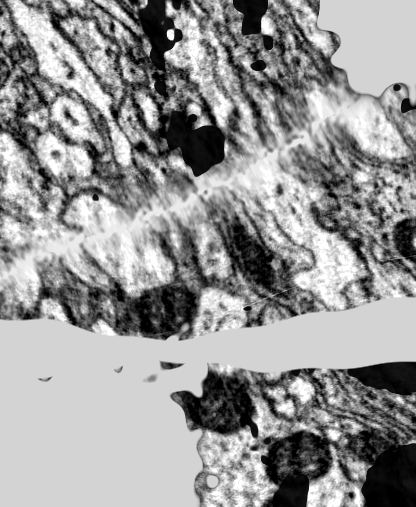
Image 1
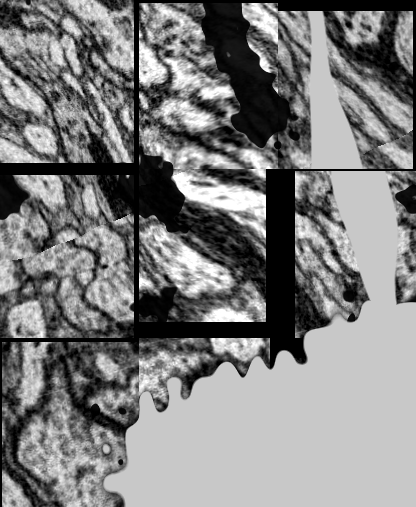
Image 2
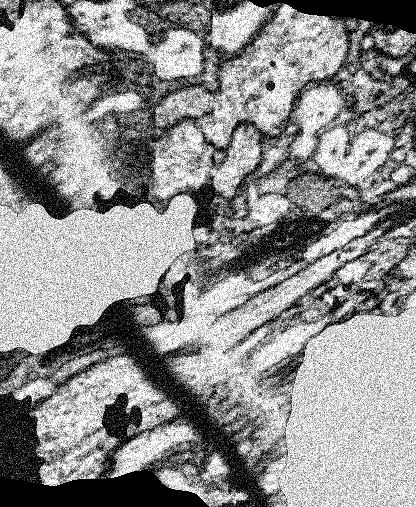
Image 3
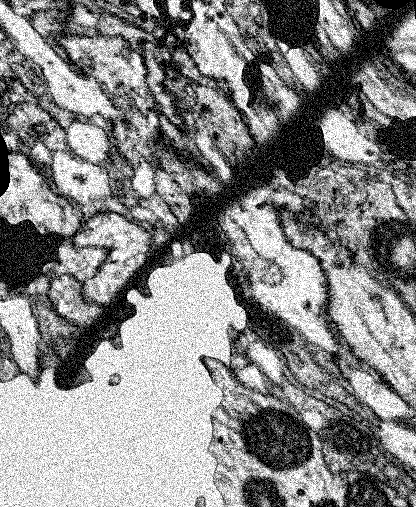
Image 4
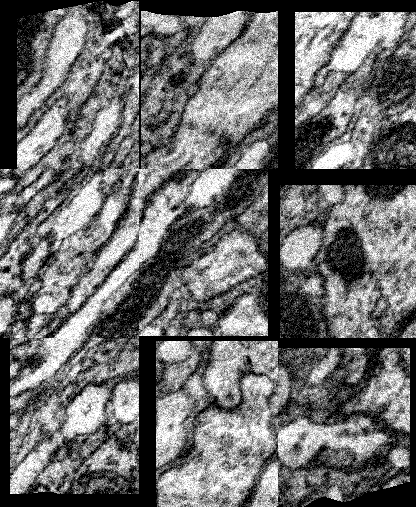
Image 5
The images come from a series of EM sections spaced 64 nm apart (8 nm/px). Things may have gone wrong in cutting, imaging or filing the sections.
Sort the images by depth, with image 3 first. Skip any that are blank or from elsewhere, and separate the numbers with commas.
3, 5, 2, 4, 1

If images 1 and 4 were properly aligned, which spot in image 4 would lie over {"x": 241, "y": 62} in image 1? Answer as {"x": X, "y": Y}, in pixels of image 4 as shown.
{"x": 281, "y": 98}

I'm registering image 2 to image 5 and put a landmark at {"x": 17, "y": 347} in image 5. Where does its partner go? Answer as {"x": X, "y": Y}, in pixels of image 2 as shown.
{"x": 86, "y": 49}

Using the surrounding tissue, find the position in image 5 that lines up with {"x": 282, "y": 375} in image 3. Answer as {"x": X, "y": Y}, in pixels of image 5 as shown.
{"x": 64, "y": 191}

